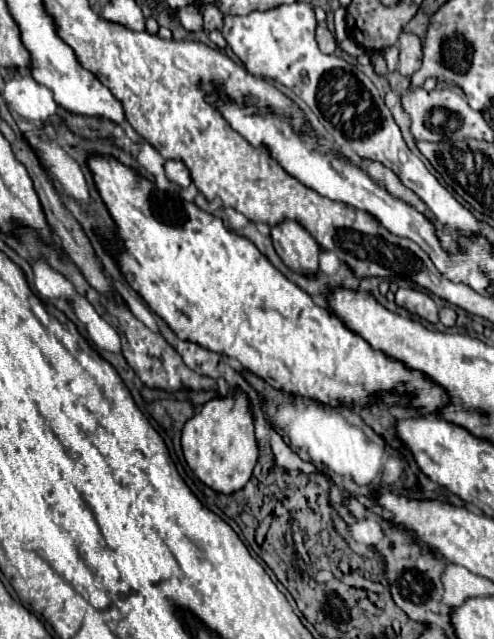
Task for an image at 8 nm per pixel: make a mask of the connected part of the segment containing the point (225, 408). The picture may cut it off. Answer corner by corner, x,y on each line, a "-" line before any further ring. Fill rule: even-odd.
242,393
226,399
208,401
198,415
186,421
182,429
184,459
192,473
210,489
230,495
246,485
258,459
254,423
248,413
248,399

